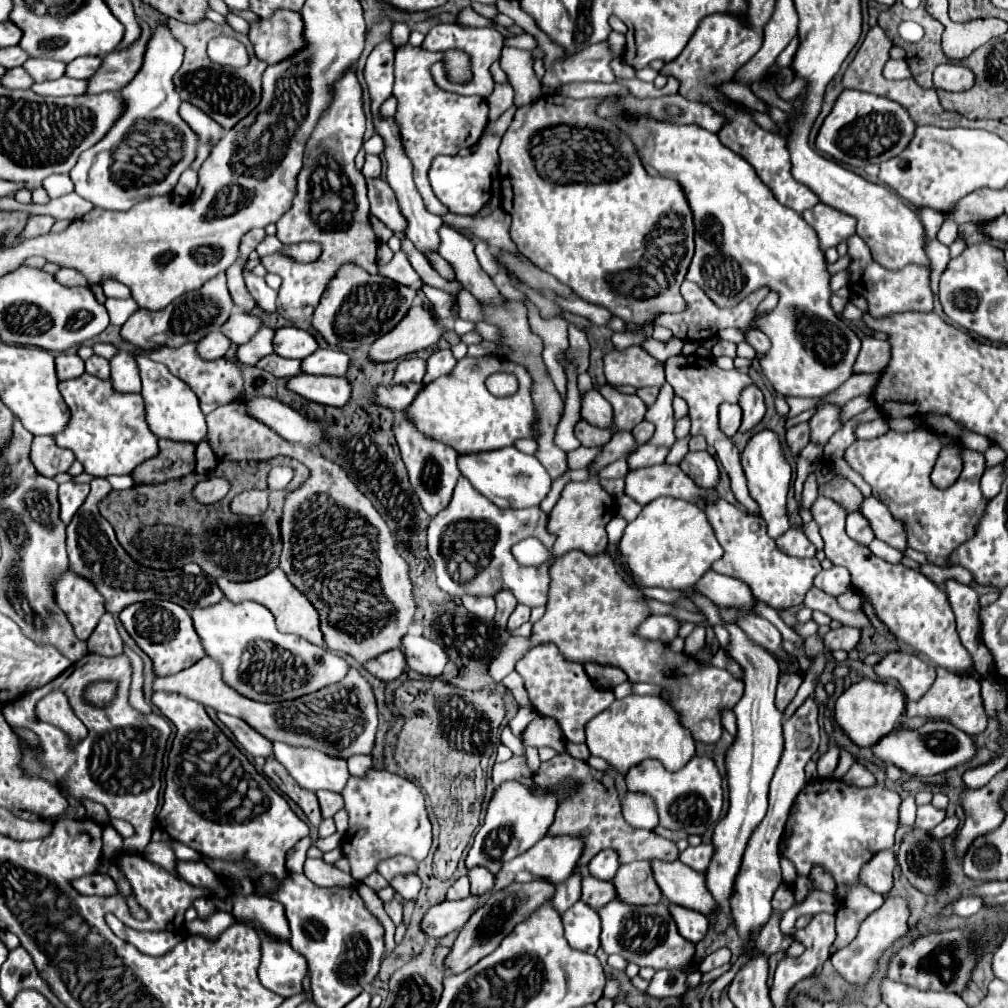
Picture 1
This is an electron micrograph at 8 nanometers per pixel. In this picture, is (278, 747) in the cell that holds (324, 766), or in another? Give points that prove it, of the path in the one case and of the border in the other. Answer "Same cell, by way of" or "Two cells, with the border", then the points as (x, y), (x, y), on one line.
Same cell, by way of (301, 753)

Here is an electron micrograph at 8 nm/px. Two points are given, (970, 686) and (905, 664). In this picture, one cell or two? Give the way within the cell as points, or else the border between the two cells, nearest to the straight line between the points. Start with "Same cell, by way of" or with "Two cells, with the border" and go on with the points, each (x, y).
Two cells, with the border (907, 702), (917, 701), (918, 699), (921, 699), (929, 691), (929, 688), (931, 688), (931, 686), (935, 683), (937, 677), (936, 667)

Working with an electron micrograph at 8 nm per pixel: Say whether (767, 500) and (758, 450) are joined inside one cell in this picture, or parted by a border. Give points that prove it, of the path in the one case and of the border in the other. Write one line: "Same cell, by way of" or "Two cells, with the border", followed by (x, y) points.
Same cell, by way of (754, 461)

